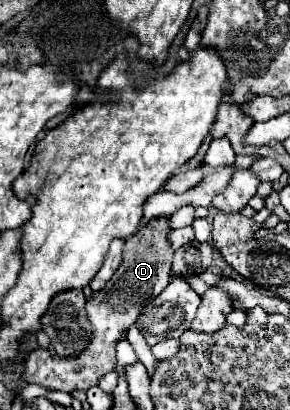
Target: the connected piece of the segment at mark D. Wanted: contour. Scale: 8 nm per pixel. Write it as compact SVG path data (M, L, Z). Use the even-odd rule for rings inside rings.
M168 219L154 221L154 225L140 227L126 241L124 259L118 271L114 273L114 277L106 283L102 291L92 293L86 299L86 313L92 323L90 341L86 349L76 357L58 357L58 355L50 355L48 349L34 347L24 359L22 379L26 383L38 383L48 389L62 389L70 393L74 389L90 389L98 385L100 377L116 367L116 343L120 339L126 339L130 325L136 323L144 305L152 301L156 295L160 295L170 281L170 265L174 253L166 243L168 231L170 231Z

